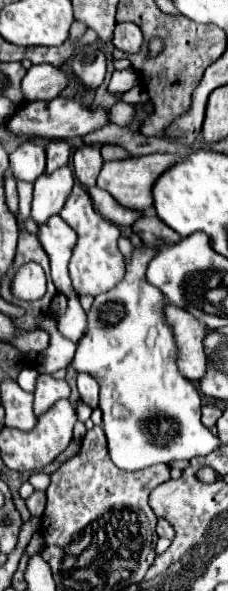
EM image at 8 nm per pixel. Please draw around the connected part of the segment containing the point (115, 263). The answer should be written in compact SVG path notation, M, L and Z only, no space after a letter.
M75 182L59 216L67 224L71 224L71 228L78 236L77 246L73 248L73 256L69 262L69 272L71 272L71 280L73 280L77 294L79 296L85 296L85 294L99 296L101 293L109 292L109 288L115 288L115 284L121 282L121 278L125 276L125 258L117 248L117 240L121 236L119 228L113 222L105 220L93 208L89 194L85 192L85 188L79 182Z

